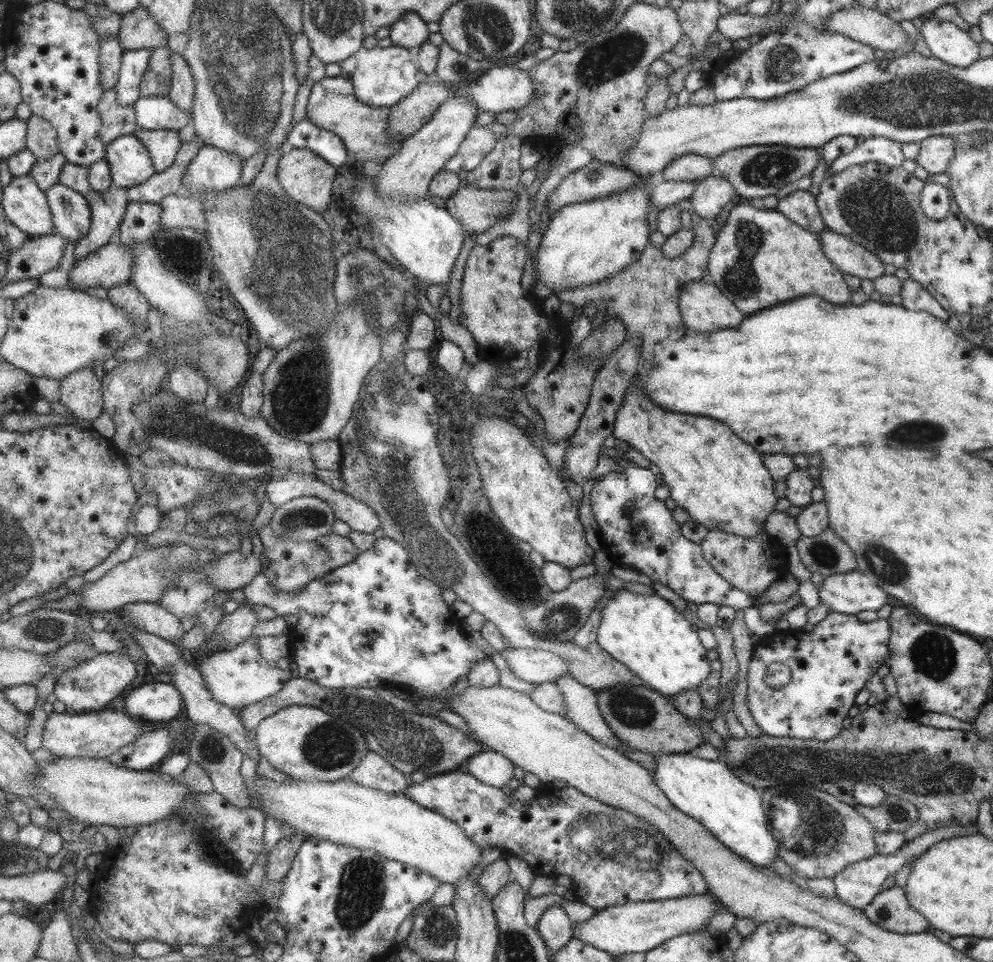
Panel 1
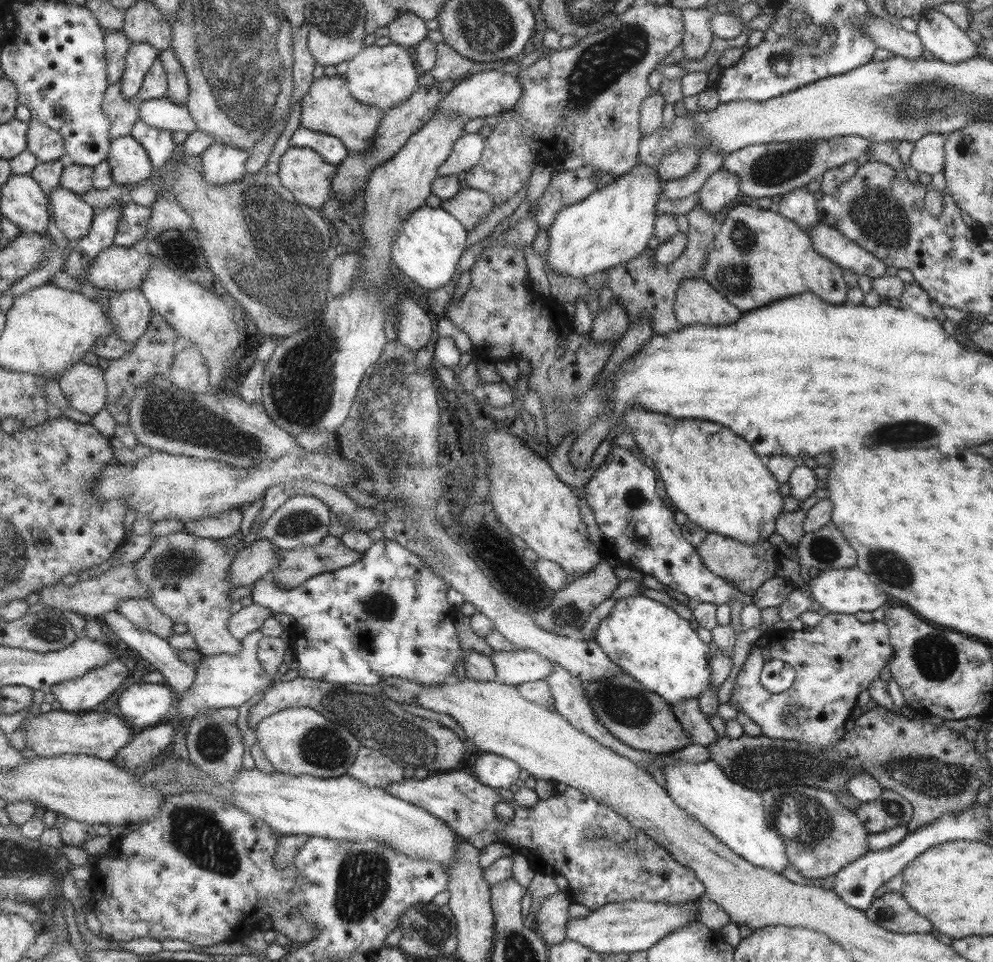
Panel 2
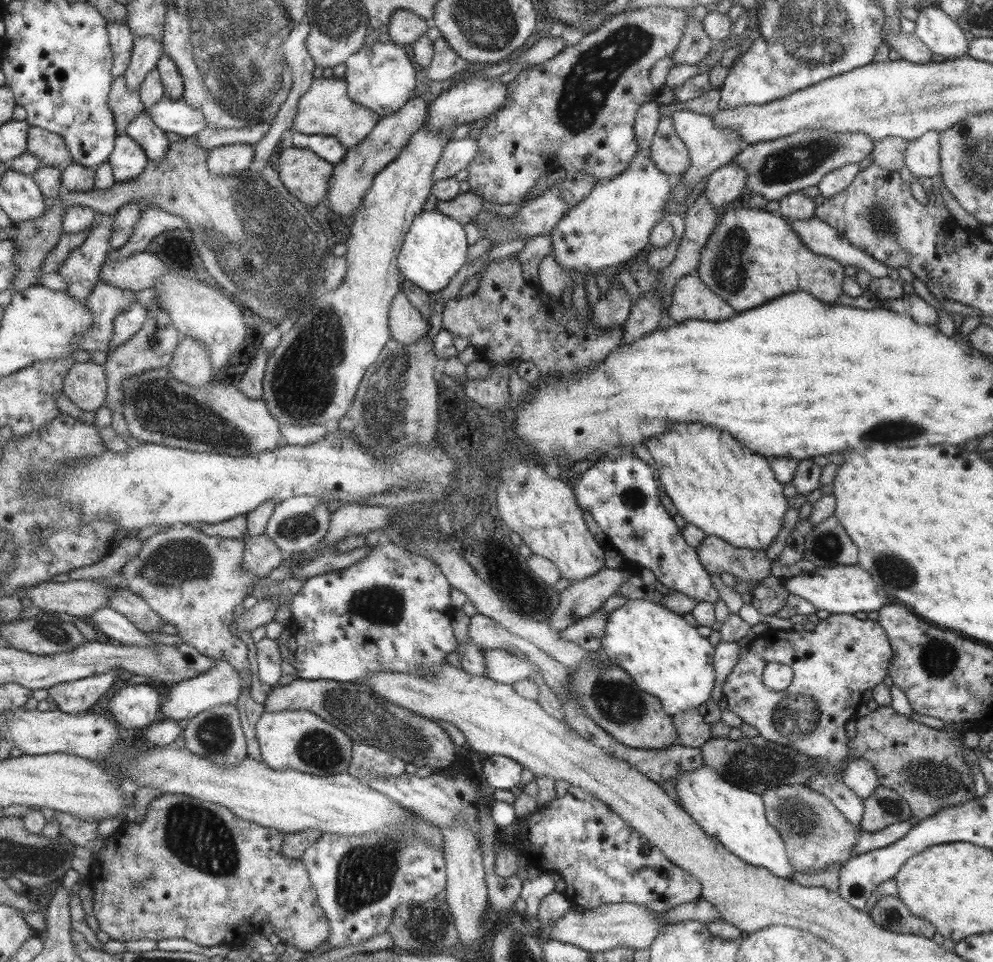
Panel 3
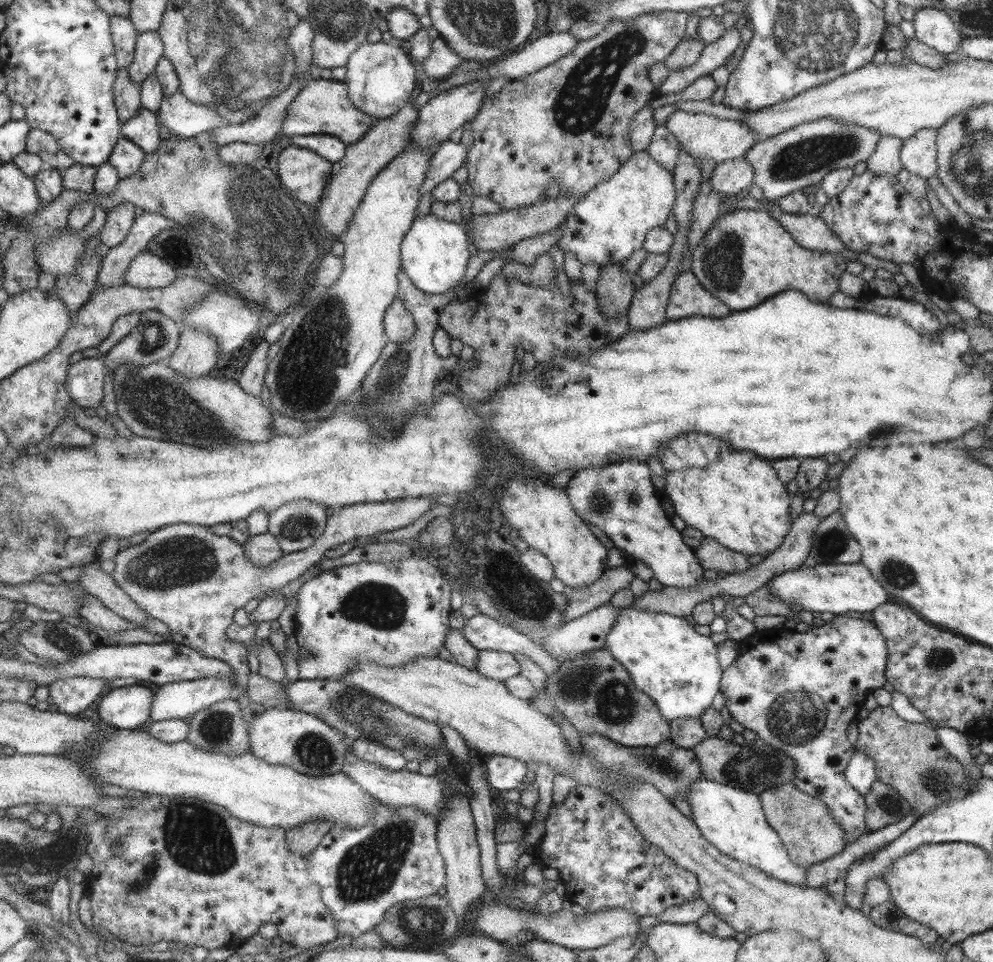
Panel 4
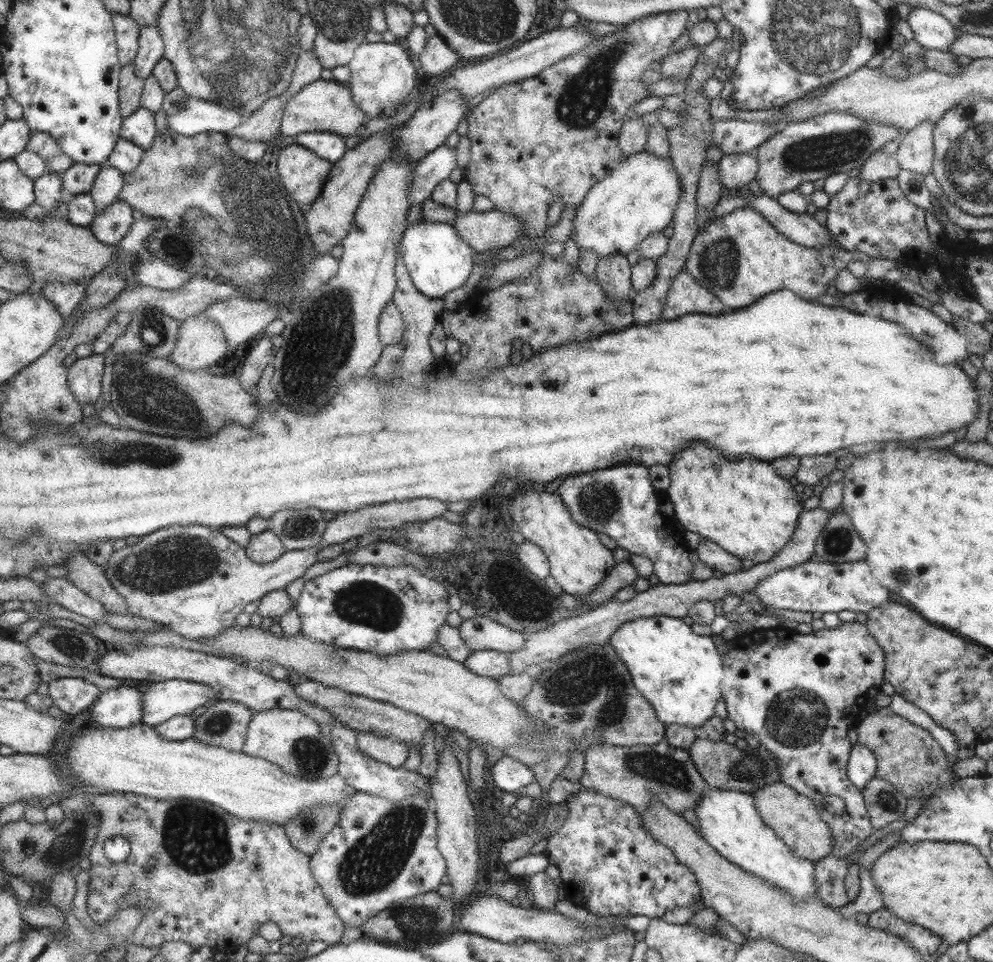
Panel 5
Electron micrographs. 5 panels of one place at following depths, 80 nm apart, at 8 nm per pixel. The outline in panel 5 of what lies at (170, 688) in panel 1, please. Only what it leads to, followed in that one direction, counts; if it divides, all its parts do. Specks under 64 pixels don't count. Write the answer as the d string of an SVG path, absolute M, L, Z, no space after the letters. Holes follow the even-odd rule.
M129 686L104 691L89 709L90 720L105 728L126 729L142 722L143 692Z

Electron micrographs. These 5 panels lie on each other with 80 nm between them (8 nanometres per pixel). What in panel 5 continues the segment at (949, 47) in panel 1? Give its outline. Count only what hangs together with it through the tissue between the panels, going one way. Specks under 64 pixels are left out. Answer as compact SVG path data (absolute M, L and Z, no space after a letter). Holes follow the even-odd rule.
M926 7L909 9L905 22L913 33L912 40L924 49L945 51L957 37L954 25L948 19Z

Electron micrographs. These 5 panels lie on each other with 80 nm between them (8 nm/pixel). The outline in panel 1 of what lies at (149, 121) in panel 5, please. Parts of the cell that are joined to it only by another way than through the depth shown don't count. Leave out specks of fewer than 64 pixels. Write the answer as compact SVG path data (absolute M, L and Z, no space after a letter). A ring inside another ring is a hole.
M136 130L136 138L151 153L157 173L173 167L182 149L181 132L177 130Z

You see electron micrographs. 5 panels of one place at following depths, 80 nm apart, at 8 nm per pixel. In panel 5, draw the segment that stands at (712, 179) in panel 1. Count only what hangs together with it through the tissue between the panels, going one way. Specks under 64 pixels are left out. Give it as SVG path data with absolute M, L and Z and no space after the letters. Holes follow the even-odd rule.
M753 152L729 154L717 162L717 174L722 188L737 189L755 179L758 162Z

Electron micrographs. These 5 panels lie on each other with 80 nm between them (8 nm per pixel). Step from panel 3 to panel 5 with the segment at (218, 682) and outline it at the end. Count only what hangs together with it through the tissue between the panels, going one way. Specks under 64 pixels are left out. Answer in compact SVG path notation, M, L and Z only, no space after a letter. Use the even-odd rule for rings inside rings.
M171 680L149 684L143 692L142 722L159 726L177 715L190 715L199 706L215 699L215 691L205 684Z

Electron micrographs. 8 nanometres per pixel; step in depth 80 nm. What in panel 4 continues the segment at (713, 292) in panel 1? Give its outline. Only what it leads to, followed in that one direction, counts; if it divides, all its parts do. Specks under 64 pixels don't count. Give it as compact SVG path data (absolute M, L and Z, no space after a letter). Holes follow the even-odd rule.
M689 271L676 276L672 283L665 316L667 321L676 321L692 316L721 318L730 312L730 307L699 284Z

